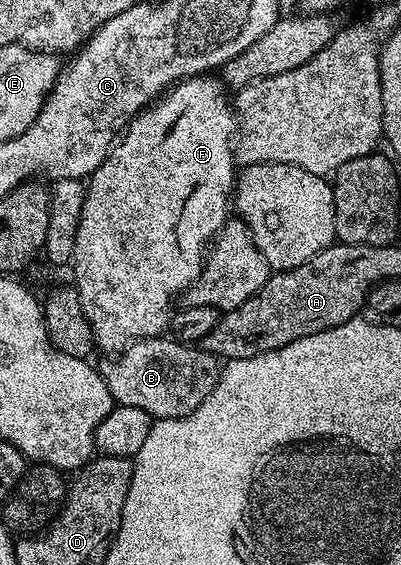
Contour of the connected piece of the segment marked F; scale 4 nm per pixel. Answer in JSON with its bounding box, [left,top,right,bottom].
[71,74,239,354]

